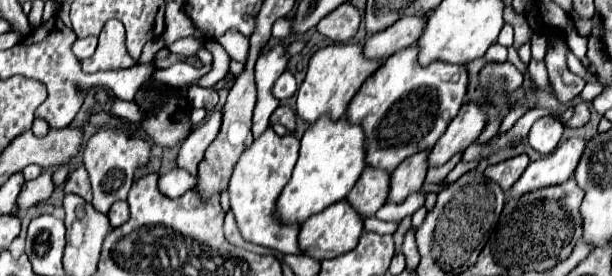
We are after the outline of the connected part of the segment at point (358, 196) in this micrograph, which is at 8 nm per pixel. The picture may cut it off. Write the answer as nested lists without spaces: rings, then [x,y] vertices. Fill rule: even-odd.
[[[365,167],[359,181],[349,191],[347,201],[365,219],[373,217],[379,211],[379,207],[387,199],[387,191],[389,191],[389,173],[375,167]]]

